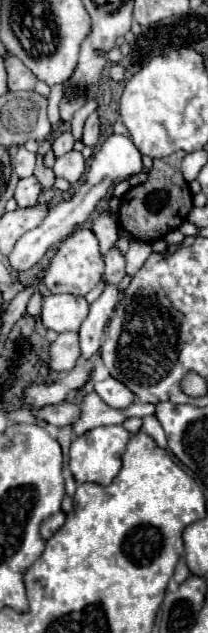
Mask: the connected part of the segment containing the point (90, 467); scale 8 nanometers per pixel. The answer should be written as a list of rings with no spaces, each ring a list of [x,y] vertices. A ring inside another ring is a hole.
[[[123,425],[95,427],[95,429],[75,437],[75,441],[71,443],[71,451],[69,451],[69,469],[71,469],[73,477],[79,483],[95,481],[95,483],[107,485],[121,469],[123,451],[125,451],[125,445],[127,445],[129,437],[131,437],[131,433]]]

